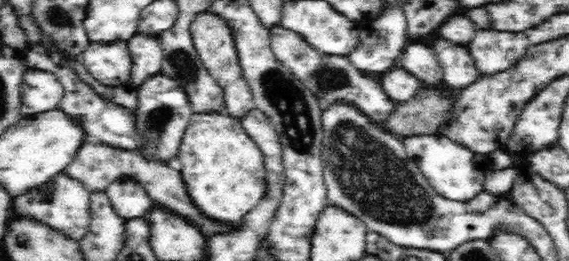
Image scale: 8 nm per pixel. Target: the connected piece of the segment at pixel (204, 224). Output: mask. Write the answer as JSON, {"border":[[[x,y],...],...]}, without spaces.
{"border":[[[88,140],[83,143],[80,151],[77,151],[77,157],[69,163],[69,167],[65,172],[70,177],[85,183],[85,188],[89,192],[106,191],[110,184],[117,183],[121,177],[132,177],[142,187],[146,187],[146,191],[155,201],[159,208],[175,213],[176,215],[185,217],[188,221],[193,221],[204,234],[209,238],[211,235],[223,235],[233,233],[235,229],[239,229],[240,221],[231,222],[231,220],[221,220],[207,216],[191,198],[185,181],[180,171],[176,171],[163,161],[148,159],[137,151],[121,150],[104,143],[98,143],[94,140]]]}

